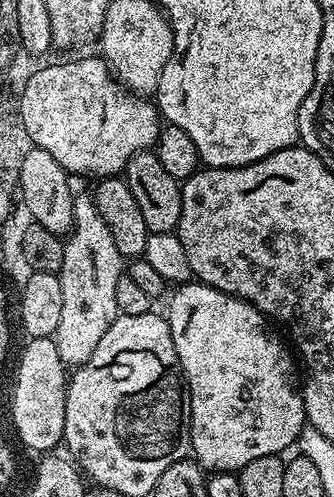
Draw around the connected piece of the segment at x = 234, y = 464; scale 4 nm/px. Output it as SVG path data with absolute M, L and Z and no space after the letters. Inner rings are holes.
M187 282L173 291L168 319L188 389L190 452L193 459L211 473L237 473L256 458L285 453L285 448L289 444L291 447L302 429L307 427L302 393L299 385L294 385L296 360L291 349L286 349L281 338L265 328L267 317L239 296L224 294L201 282Z

